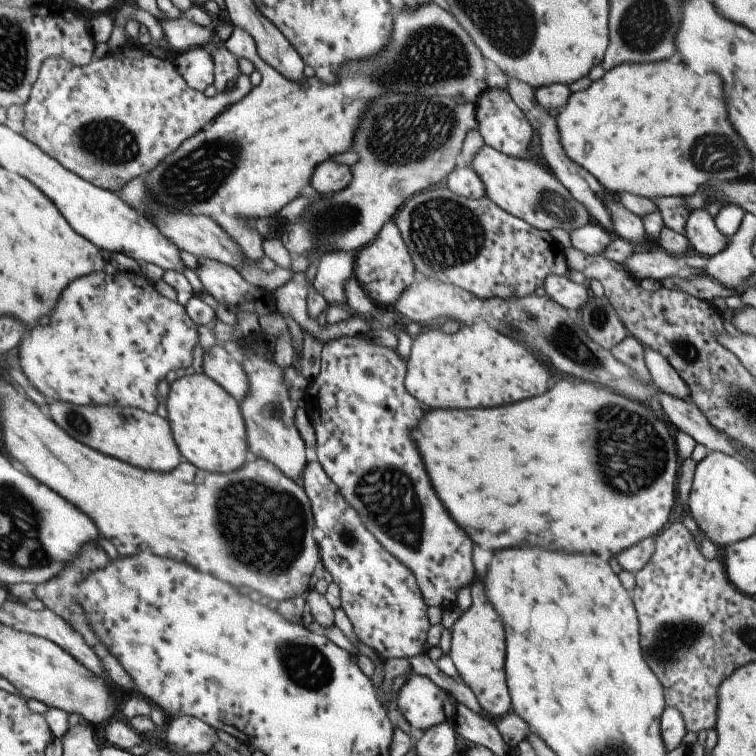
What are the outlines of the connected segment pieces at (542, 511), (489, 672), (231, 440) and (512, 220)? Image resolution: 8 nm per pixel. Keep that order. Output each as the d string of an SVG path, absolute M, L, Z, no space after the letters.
M574 377L559 378L551 390L543 394L521 400L521 404L507 404L499 408L481 408L481 410L443 410L431 409L424 413L423 422L412 429L410 437L416 442L425 470L431 478L431 486L437 492L439 500L457 522L461 530L471 538L473 545L481 546L483 550L499 550L521 544L521 546L541 546L547 550L563 550L563 552L583 552L597 554L603 560L615 557L622 550L637 544L641 539L654 537L667 524L669 512L674 505L673 486L677 478L677 455L674 443L674 430L665 420L659 420L649 406L633 399L621 396L611 389L582 381Z
M473 578L470 582L470 605L451 626L450 647L447 655L455 667L459 680L473 692L479 706L491 716L500 718L510 711L510 696L506 687L504 662L504 630L487 597L482 581Z
M179 372L176 379L170 383L164 402L166 419L183 460L191 462L193 466L210 473L228 473L239 469L245 462L245 450L248 448L244 420L238 402L205 373L184 375Z
M447 187L433 188L433 190L423 189L422 191L417 191L415 196L410 196L410 198L399 207L399 209L396 211L396 214L393 216L393 221L396 224L396 227L399 229L403 240L405 240L405 246L407 246L407 250L409 251L416 271L422 272L429 279L437 279L445 284L458 286L459 288L462 288L463 290L473 294L474 297L480 299L491 297L522 297L533 293L537 286L543 286L544 278L548 274L567 276L569 272L563 249L555 240L551 238L549 234L545 234L545 232L529 226L529 224L527 224L524 220L505 212L501 207L498 207L494 202L491 202L491 200L489 200L489 198L486 196L478 199L468 199L456 195Z

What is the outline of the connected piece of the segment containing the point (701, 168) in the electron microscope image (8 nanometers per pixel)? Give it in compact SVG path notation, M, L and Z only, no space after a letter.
M649 62L649 64L619 64L613 70L605 72L603 78L595 80L589 88L581 90L581 92L573 92L566 100L565 108L559 111L556 116L556 125L561 146L565 154L576 163L579 163L589 174L595 177L595 180L615 196L622 192L629 192L637 196L644 196L651 199L655 197L682 196L693 194L700 188L701 184L707 181L734 181L750 177L751 154L747 152L745 144L741 142L741 138L737 138L739 134L733 130L733 126L727 120L727 110L725 110L725 100L723 100L723 86L717 74L701 74L697 76L695 72L689 72L689 68L679 62Z

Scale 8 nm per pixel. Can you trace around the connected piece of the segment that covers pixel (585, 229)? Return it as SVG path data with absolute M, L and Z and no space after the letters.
M599 224L585 225L568 233L572 248L586 255L600 255L614 238Z

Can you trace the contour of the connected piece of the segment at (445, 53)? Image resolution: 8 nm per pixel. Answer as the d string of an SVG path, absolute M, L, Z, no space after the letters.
M429 1L415 5L412 9L393 10L387 44L372 57L343 63L340 69L337 69L332 83L321 82L315 75L303 76L294 81L283 78L258 57L254 40L239 27L232 28L229 37L224 40L224 45L236 59L246 58L251 62L252 68L260 74L259 84L251 87L241 100L220 112L203 130L186 138L177 150L162 158L162 161L150 170L144 183L156 202L169 207L172 212L185 211L215 220L251 263L264 256L262 238L254 229L243 225L240 218L275 217L280 208L297 197L301 188L310 184L313 169L317 165L349 151L361 117L370 102L377 96L383 96L387 90L393 92L393 74L395 93L404 95L439 95L452 99L461 96L465 101L473 102L488 89L485 80L486 60L479 49L449 12Z

